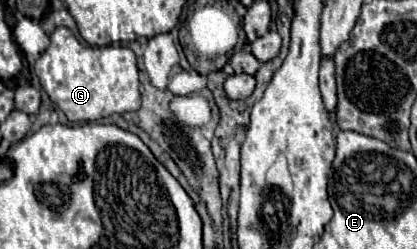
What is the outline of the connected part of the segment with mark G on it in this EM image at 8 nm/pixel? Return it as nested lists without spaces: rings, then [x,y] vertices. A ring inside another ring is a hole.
[[[57,28],[51,34],[51,46],[35,62],[35,72],[43,90],[49,94],[69,122],[91,122],[115,112],[131,112],[141,106],[139,70],[131,48],[121,44],[104,47],[81,44],[69,28]]]

